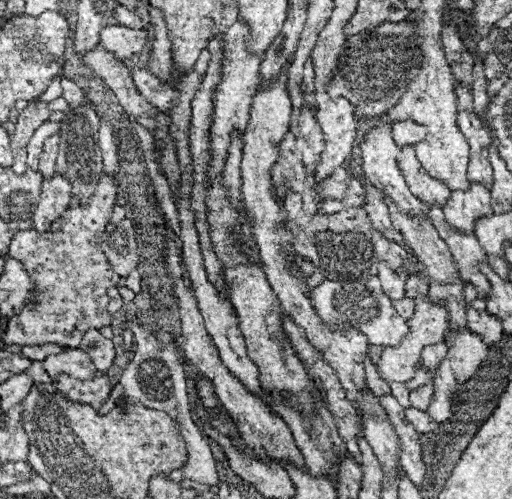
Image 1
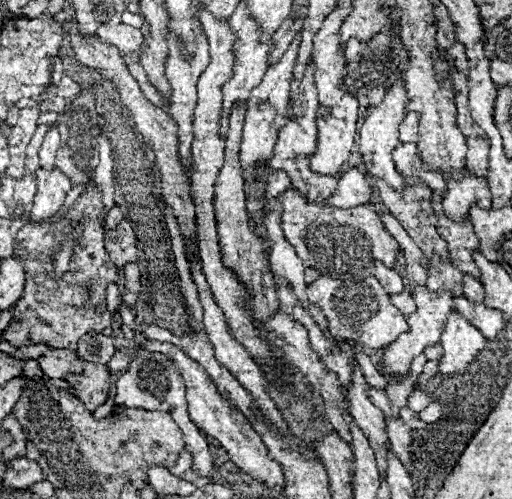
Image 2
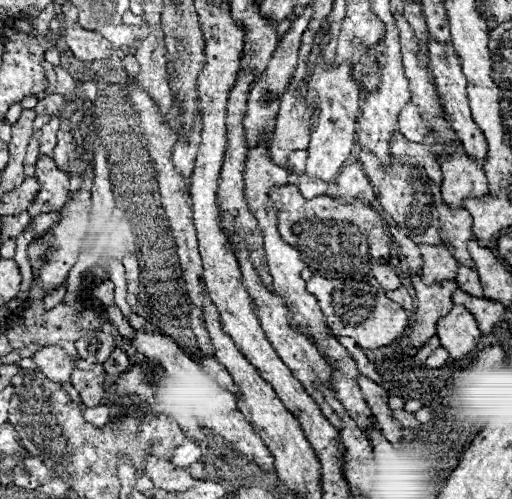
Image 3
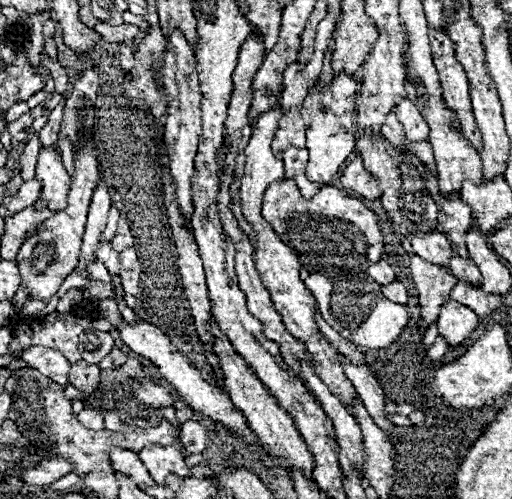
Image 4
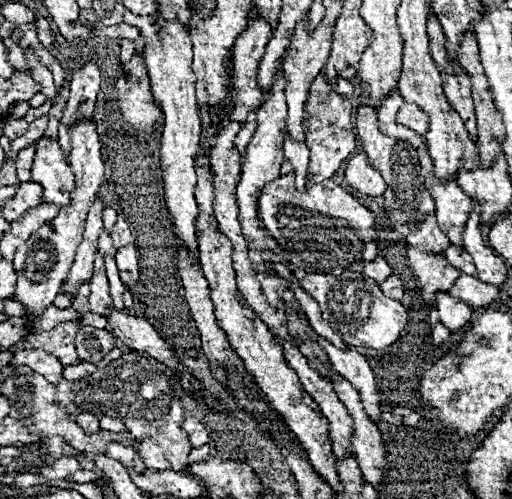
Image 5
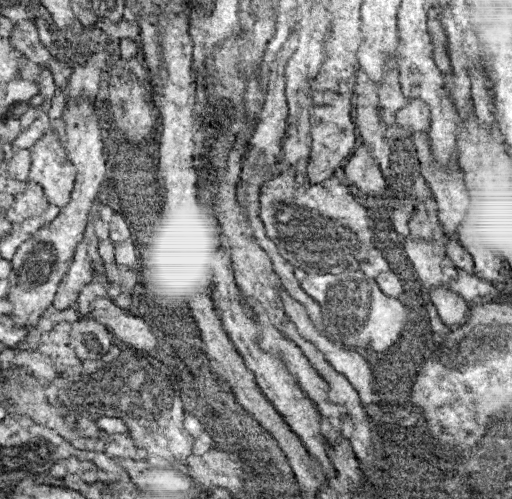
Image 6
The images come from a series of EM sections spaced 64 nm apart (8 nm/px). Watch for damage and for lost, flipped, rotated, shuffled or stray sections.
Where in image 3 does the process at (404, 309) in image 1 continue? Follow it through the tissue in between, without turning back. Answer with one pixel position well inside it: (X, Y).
(401, 296)

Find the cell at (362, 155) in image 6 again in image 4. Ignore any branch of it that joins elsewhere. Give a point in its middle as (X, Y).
(354, 178)

